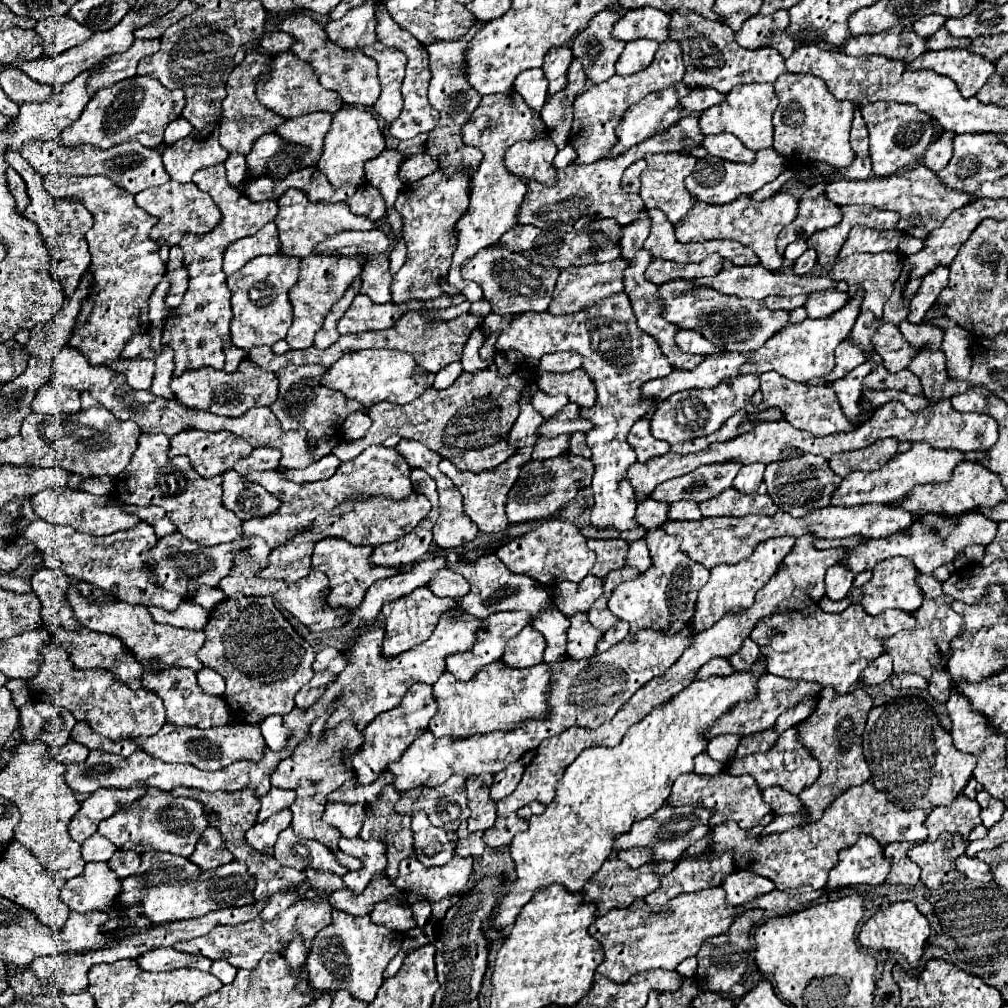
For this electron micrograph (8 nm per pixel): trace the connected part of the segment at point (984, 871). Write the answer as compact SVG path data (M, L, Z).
M967 855L959 857L957 859L957 869L961 873L965 873L969 879L977 881L977 883L983 883L983 885L989 885L993 881L993 875L989 871L989 865L985 865L983 861L979 859L969 859Z

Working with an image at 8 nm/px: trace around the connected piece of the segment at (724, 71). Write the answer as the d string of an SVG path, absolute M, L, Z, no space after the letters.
M671 13L671 35L675 37L683 49L683 61L685 61L685 77L683 83L689 85L689 89L697 87L711 87L719 93L727 95L735 85L741 83L775 83L775 79L781 73L787 73L785 59L777 53L777 49L765 47L757 51L741 49L735 41L735 33L729 29L729 25L723 25L719 21L709 21L697 13Z

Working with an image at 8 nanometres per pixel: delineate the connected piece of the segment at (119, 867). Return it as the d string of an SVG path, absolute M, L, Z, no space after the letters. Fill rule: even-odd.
M115 851L115 855L109 861L109 867L117 873L117 877L125 879L125 877L137 873L139 863L141 863L139 853L135 853L135 851Z

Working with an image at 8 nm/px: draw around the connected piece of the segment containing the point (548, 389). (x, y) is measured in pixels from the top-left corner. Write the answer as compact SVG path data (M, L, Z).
M583 369L571 373L537 373L537 385L547 395L567 395L569 401L579 407L591 407L595 403L595 385L589 381Z

